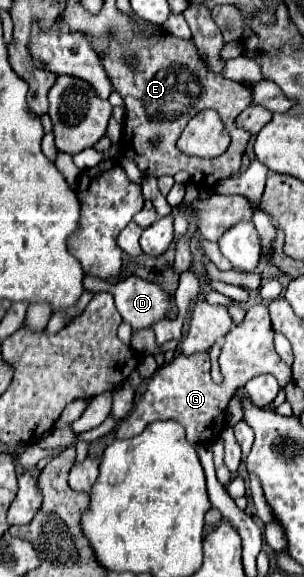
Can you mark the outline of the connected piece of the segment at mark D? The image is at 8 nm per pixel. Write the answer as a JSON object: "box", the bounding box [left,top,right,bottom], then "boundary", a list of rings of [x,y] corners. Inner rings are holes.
{"box":[82,276,170,330],"boundary":[[[84,276],[82,282],[84,290],[88,292],[108,290],[116,300],[118,312],[122,314],[124,322],[132,326],[132,330],[142,330],[156,324],[166,316],[170,306],[168,294],[158,284],[136,276],[120,280],[118,284],[108,284],[92,276]]]}

